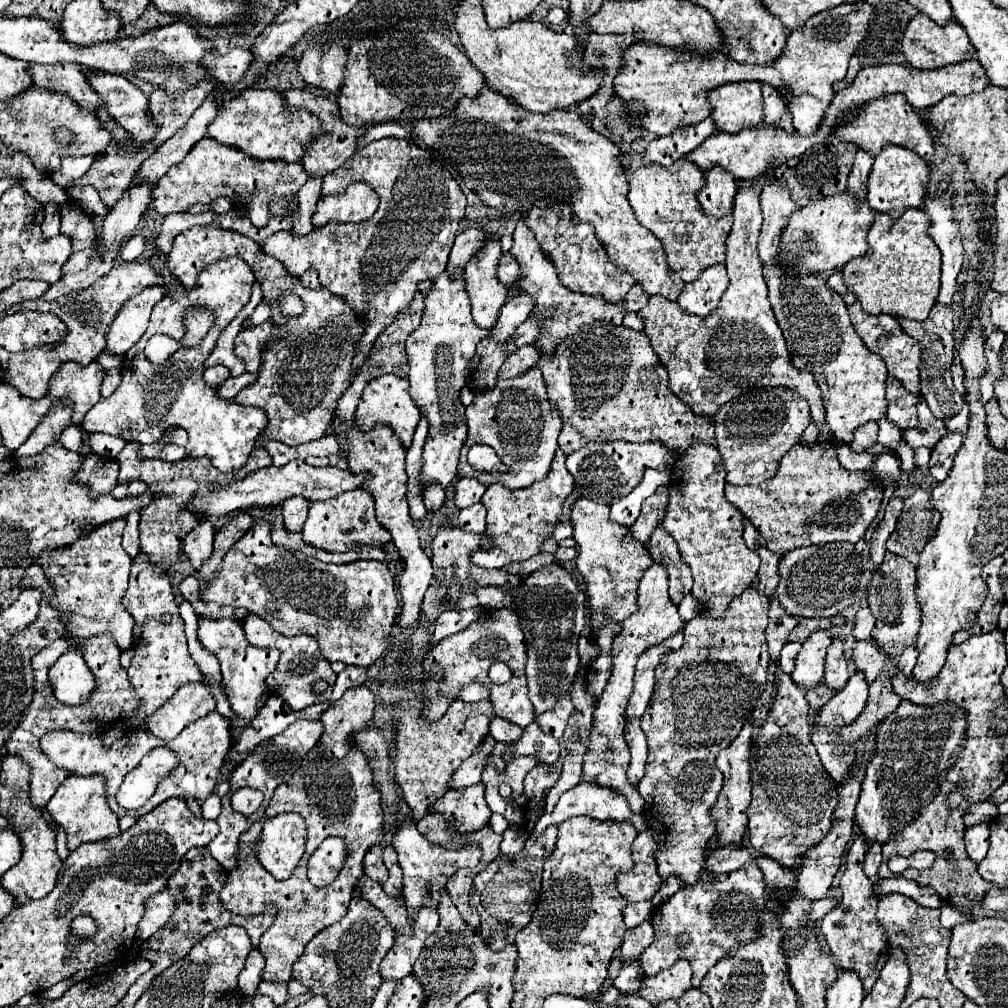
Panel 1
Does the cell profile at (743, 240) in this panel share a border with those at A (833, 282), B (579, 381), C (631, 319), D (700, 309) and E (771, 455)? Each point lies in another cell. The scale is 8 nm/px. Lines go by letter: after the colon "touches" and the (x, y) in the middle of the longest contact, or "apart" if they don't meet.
A: apart
B: touches (668, 380)
C: touches (643, 319)
D: touches (717, 304)
E: touches (772, 386)

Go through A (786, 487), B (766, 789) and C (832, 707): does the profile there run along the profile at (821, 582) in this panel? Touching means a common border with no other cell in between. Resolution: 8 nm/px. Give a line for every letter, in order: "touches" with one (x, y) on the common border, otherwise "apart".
A: touches (817, 545)
B: touches (784, 609)
C: apart

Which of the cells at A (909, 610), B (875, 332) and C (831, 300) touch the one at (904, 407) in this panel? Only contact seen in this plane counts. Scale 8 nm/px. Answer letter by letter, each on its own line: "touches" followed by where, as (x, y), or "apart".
A: apart
B: touches (903, 386)
C: touches (885, 396)

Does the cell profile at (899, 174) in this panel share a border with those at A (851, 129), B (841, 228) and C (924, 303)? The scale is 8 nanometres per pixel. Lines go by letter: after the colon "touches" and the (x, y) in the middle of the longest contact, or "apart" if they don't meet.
A: touches (907, 149)
B: touches (869, 206)
C: touches (900, 215)

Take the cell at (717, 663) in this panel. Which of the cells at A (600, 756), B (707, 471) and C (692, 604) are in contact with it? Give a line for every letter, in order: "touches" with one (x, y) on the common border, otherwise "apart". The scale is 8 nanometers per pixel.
A: touches (641, 797)
B: touches (727, 605)
C: touches (693, 618)

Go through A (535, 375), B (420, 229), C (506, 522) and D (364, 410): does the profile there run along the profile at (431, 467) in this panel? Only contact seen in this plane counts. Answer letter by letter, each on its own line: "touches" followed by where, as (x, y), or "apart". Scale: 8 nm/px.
A: touches (464, 443)
B: touches (437, 274)
C: apart
D: touches (411, 397)

